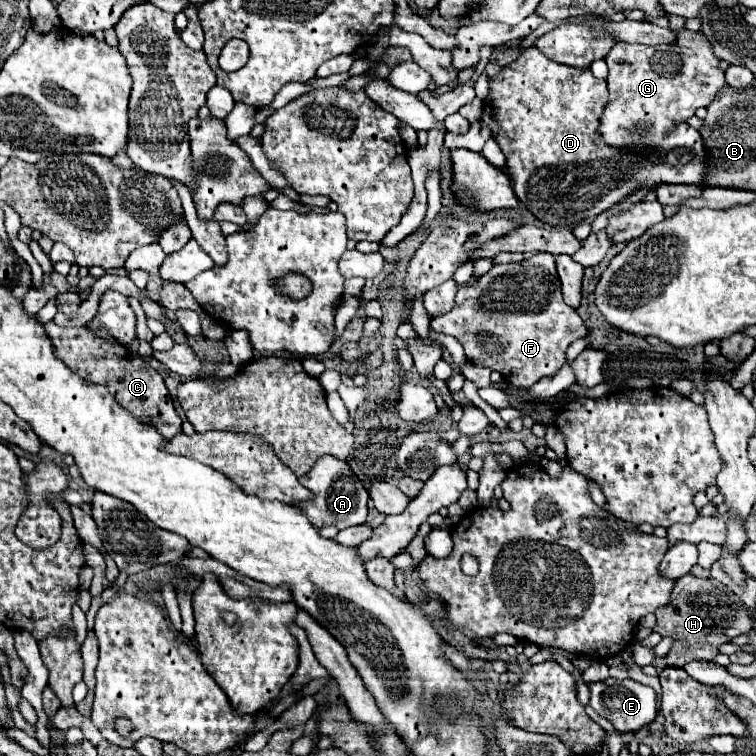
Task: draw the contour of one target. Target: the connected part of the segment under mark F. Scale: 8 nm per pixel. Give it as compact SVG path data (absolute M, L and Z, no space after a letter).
M534 253L522 263L492 267L484 277L478 279L478 291L461 291L460 287L455 295L454 309L432 319L430 327L436 333L452 335L464 347L468 361L502 373L518 391L528 391L542 377L554 375L566 363L568 345L574 339L588 335L580 315L562 299L556 261L550 253Z

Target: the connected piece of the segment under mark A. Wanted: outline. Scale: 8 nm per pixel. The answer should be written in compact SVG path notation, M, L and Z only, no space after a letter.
M322 457L316 467L306 473L304 477L298 479L306 489L312 491L314 499L308 501L300 501L298 507L302 509L302 513L306 513L308 521L312 521L314 527L324 527L324 525L334 525L340 531L354 527L354 525L362 525L366 523L366 515L368 515L368 491L364 489L364 485L352 475L350 467L346 461L340 461L336 457Z

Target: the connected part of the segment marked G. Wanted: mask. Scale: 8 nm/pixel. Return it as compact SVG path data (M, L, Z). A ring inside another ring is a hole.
M678 31L678 41L674 45L614 45L606 55L608 63L608 91L610 103L604 109L598 139L614 147L646 149L658 145L664 135L676 125L694 115L698 107L706 107L724 85L724 71L718 69L718 59L714 57L710 43L700 31Z

